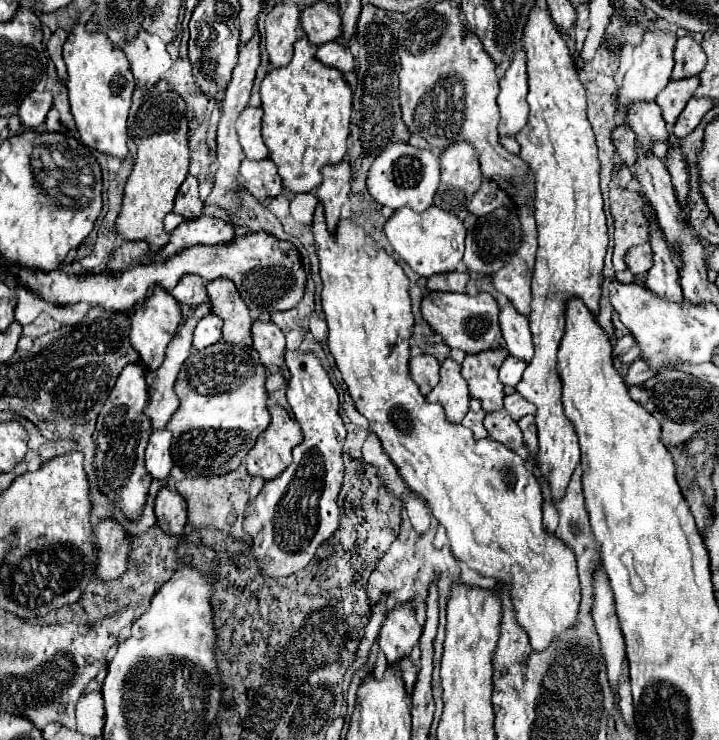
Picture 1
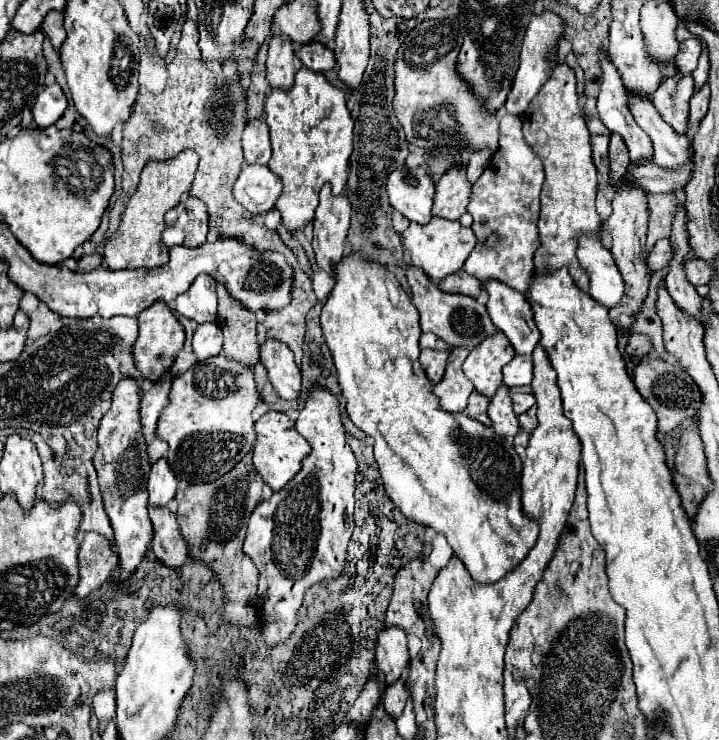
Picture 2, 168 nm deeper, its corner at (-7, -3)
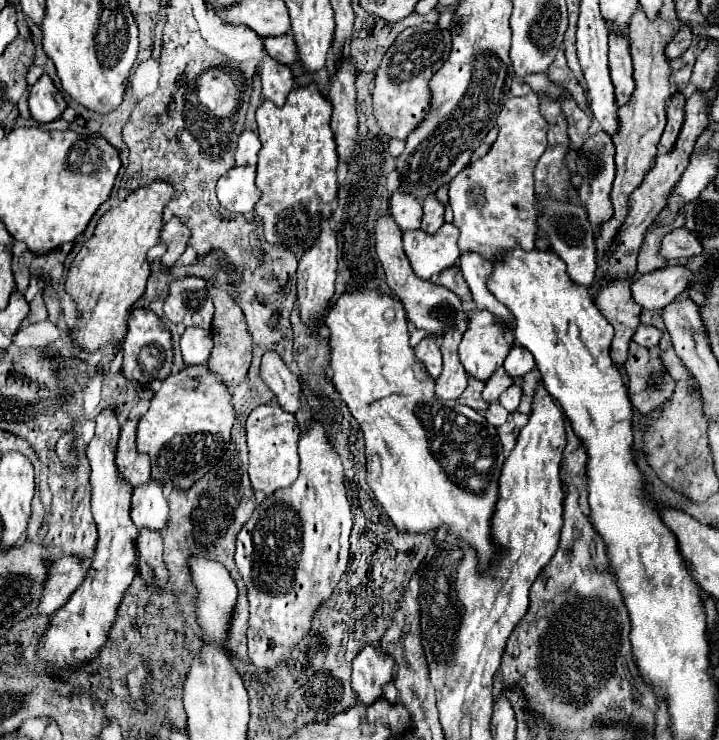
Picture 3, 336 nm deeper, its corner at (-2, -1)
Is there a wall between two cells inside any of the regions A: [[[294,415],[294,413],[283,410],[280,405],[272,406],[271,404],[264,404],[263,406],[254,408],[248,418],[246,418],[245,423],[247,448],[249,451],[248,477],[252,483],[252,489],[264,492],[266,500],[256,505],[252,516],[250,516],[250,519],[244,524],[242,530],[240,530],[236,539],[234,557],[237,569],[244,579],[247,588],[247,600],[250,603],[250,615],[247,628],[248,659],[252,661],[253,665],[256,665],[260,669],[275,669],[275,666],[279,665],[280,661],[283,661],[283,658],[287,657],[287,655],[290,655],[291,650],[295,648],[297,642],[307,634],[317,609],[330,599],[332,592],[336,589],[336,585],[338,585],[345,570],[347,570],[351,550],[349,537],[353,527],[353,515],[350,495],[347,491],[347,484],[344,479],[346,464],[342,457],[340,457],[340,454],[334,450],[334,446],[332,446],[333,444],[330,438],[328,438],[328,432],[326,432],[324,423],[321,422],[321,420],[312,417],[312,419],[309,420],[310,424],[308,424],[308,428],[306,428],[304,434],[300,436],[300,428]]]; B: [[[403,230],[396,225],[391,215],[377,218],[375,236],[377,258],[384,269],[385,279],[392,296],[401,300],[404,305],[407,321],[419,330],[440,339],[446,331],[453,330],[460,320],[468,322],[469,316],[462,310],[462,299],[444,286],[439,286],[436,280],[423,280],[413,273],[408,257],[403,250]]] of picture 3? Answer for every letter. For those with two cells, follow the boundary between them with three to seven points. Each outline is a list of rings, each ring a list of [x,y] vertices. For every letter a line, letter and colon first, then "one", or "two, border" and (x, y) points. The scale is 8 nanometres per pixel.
A: two, border (299, 435), (296, 442), (299, 456), (298, 475), (291, 484), (266, 496)
B: one

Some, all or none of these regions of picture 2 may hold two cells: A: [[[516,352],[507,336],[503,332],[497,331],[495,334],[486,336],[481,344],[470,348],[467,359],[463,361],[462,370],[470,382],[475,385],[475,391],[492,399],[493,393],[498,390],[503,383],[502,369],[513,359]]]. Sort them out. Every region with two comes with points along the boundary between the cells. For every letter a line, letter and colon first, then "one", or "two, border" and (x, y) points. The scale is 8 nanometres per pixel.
A: one

